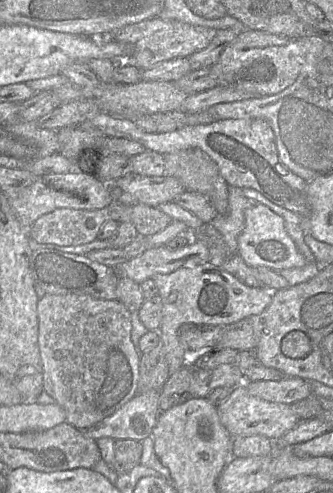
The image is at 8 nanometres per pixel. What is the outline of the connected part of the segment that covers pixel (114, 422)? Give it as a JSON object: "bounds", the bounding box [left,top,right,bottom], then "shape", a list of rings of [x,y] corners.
{"bounds":[79,390,161,441],"shape":[[[149,390],[138,392],[129,402],[111,416],[85,429],[79,429],[85,436],[97,440],[102,437],[113,439],[133,439],[141,441],[151,435],[159,415],[159,397],[161,391]]]}

